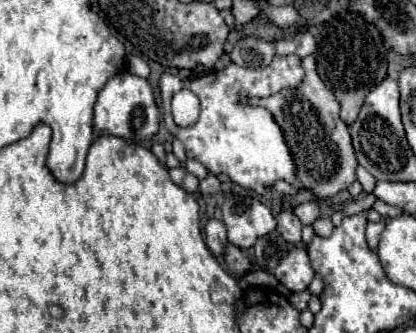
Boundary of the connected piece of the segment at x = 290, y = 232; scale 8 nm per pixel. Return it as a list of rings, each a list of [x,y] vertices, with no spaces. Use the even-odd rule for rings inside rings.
[[[281,211],[277,215],[277,229],[283,235],[285,241],[289,243],[299,243],[301,241],[301,221],[293,211]]]

